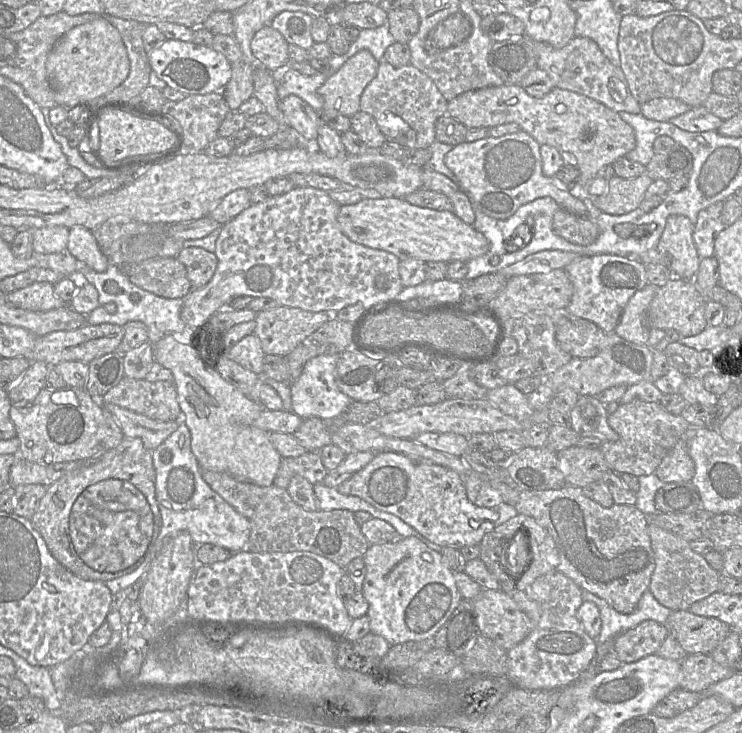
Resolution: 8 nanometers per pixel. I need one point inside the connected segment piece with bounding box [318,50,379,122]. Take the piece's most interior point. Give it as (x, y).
(341, 93)

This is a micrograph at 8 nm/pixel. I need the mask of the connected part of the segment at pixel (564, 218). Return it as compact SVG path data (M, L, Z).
M562 208L554 214L552 228L556 235L583 246L593 243L600 234L600 229L595 222Z

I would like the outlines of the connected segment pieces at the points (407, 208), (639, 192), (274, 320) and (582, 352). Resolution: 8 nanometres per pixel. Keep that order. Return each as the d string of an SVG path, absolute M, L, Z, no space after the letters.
M404 198L364 199L340 206L337 221L342 233L351 241L390 252L400 261L415 258L424 262L468 262L486 254L490 247L483 233L453 212L415 206Z
M646 173L636 178L621 178L616 174L608 181L604 194L593 198L593 204L602 212L623 215L640 206L644 194L654 180Z
M281 305L257 312L253 333L259 338L265 355L286 357L329 319L329 312L310 312Z
M570 315L558 319L555 337L560 348L572 358L591 358L604 346L606 333L595 323Z

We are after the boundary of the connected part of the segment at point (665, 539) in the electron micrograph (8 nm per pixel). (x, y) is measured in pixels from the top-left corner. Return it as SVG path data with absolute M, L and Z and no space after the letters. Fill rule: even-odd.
M649 522L648 532L655 557L649 590L656 600L671 611L688 610L697 601L719 590L723 555L715 549L704 556L694 552L688 541Z

